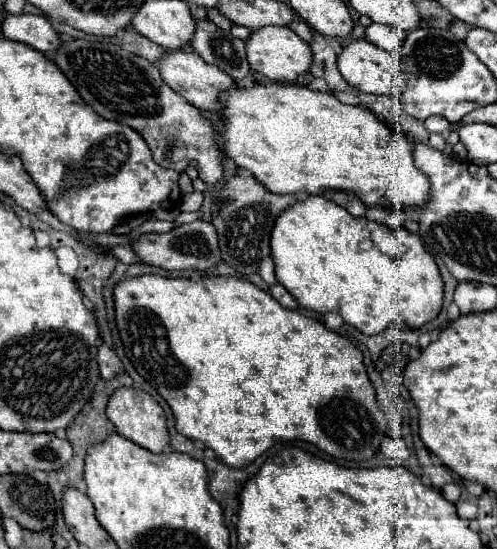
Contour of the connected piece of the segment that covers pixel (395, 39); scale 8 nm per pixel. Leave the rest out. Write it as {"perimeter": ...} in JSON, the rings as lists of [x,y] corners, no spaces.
{"perimeter":[[[371,24],[365,32],[365,40],[391,52],[391,50],[397,50],[401,48],[401,44],[405,42],[405,32],[393,28],[393,26],[383,26],[383,24]]]}

